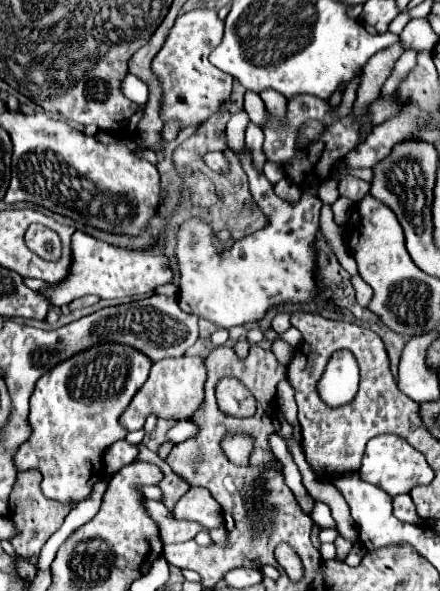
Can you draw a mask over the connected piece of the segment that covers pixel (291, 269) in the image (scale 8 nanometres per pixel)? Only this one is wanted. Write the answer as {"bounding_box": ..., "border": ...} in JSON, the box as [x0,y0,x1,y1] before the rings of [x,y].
{"bounding_box":[177,149,321,329],"border":[[[249,149],[237,155],[249,175],[251,195],[259,209],[269,217],[269,225],[245,239],[233,243],[227,251],[217,253],[213,243],[213,229],[193,217],[181,225],[177,239],[177,261],[181,271],[179,305],[183,311],[207,317],[223,329],[259,321],[269,307],[281,303],[311,301],[317,291],[315,271],[315,233],[319,231],[321,199],[303,193],[297,203],[287,203],[275,195],[273,185],[265,177],[257,177],[249,169]]]}

